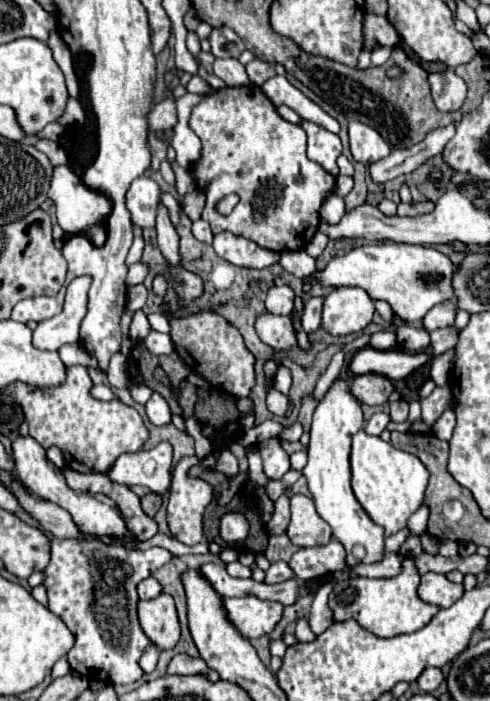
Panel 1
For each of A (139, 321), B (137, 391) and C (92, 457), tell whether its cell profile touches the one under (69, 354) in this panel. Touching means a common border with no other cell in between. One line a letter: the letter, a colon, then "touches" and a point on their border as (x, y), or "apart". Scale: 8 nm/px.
A: apart
B: apart
C: touches (78, 364)

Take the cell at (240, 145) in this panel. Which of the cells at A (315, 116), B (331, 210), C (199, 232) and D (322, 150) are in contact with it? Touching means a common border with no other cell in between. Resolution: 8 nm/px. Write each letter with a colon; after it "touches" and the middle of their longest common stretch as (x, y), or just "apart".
A: touches (267, 97)
B: touches (323, 203)
C: touches (209, 225)
D: touches (310, 158)

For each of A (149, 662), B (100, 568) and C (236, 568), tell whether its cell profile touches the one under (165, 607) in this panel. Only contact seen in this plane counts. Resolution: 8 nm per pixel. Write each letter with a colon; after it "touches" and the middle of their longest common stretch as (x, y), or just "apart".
A: touches (155, 646)
B: touches (139, 623)
C: apart

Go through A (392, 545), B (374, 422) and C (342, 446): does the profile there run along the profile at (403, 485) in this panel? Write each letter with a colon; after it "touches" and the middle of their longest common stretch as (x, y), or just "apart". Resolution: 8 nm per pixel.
A: touches (395, 532)
B: touches (369, 433)
C: touches (353, 491)

